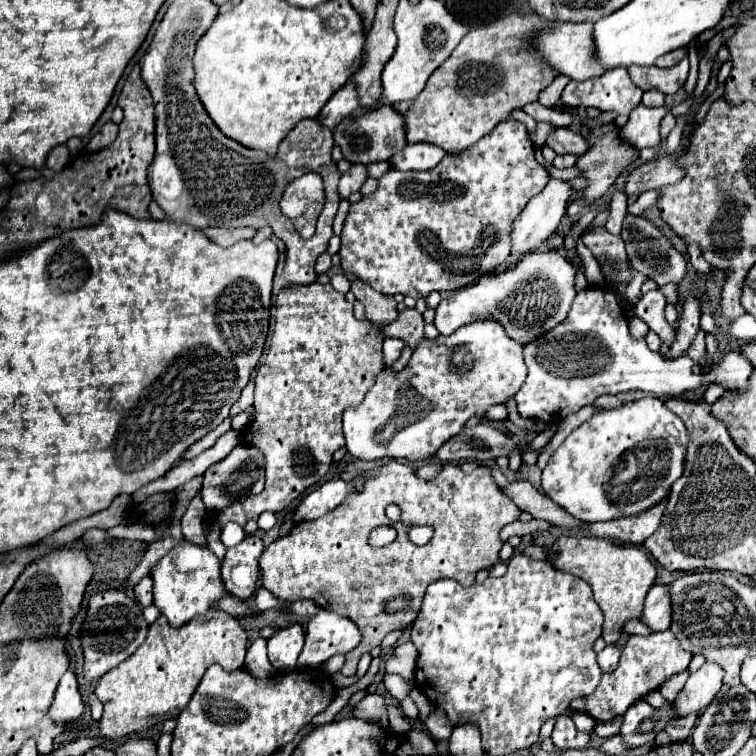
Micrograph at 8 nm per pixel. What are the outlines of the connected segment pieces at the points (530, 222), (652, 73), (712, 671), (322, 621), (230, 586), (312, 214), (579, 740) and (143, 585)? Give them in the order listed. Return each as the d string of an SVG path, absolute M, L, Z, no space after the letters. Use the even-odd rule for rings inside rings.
M550 179L550 183L544 187L544 191L538 193L534 199L528 201L528 205L524 207L524 211L520 213L520 217L512 225L512 235L510 235L512 249L510 249L510 257L508 257L510 263L514 263L520 257L536 251L556 231L556 227L560 225L560 219L566 213L566 205L568 205L570 195L572 195L572 189L568 187L566 181Z
M684 57L680 63L668 69L660 69L656 65L652 67L638 67L632 65L628 69L632 81L642 89L642 91L662 91L662 93L676 93L686 77L688 77L688 57Z
M704 663L692 673L674 701L674 709L680 717L690 713L702 713L722 687L722 667L716 663Z
M320 609L306 625L306 643L300 655L300 667L318 667L332 655L348 653L360 643L360 631L348 617Z
M248 535L240 545L226 551L222 561L222 579L226 591L238 599L248 599L258 585L258 561L264 543L256 535Z
M302 175L294 179L280 199L280 209L294 223L296 231L308 239L314 233L316 219L324 207L324 187L320 175Z
M560 715L556 719L554 731L552 731L552 741L562 751L564 749L580 749L590 743L590 733L576 729L574 721L568 715Z
M146 575L138 581L138 585L134 587L134 593L136 593L136 599L142 607L152 605L152 579L150 579L150 575Z

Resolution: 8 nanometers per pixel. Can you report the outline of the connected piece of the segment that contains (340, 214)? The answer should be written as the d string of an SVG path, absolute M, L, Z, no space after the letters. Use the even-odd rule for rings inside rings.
M344 199L340 201L337 214L333 221L333 233L335 235L340 236L343 225L344 225L344 221L348 214L349 207L350 207L349 200Z

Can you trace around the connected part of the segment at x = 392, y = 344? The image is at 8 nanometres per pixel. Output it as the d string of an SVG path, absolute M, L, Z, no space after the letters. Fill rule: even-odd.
M392 337L386 339L386 341L384 341L384 363L386 363L386 365L392 365L392 363L400 357L402 347L404 347L404 341L392 339Z

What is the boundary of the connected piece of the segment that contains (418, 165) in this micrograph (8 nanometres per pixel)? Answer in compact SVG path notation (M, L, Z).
M414 143L406 145L400 153L390 157L390 165L400 171L428 171L440 163L446 155L444 149L432 143Z

